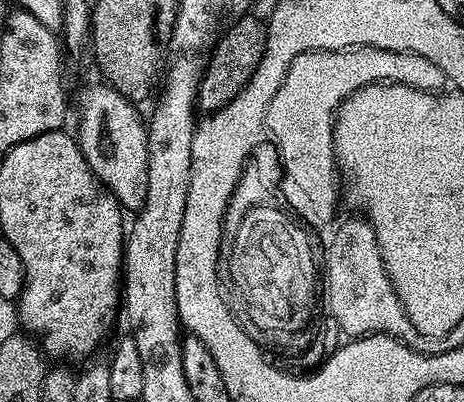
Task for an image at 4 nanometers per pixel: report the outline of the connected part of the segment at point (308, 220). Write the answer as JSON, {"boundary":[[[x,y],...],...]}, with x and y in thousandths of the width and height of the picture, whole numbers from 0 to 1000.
{"boundary":[[[752,114],[739,124],[666,124],[629,149],[621,189],[612,189],[612,209],[603,209],[603,229],[595,229],[595,239],[586,239],[586,259],[578,259],[571,331],[599,371],[606,480],[612,485],[614,510],[662,565],[703,562],[711,550],[718,555],[728,502],[733,512],[733,425],[720,388],[720,296],[728,289],[728,274],[737,266],[737,254],[750,249],[750,239],[787,214],[808,214],[815,204],[886,214],[920,229],[950,226],[963,211],[957,179],[948,179],[948,169],[931,159],[931,149],[914,149],[914,139],[800,114]]]}

